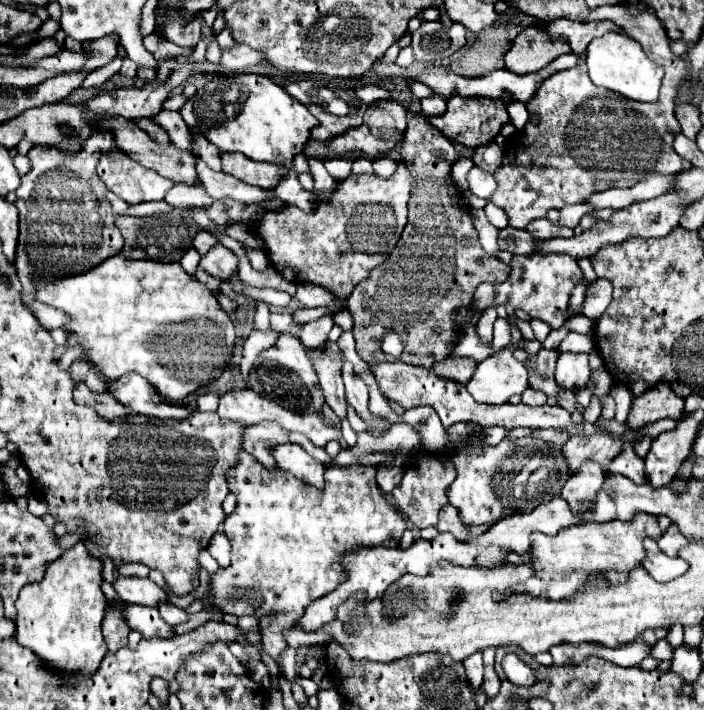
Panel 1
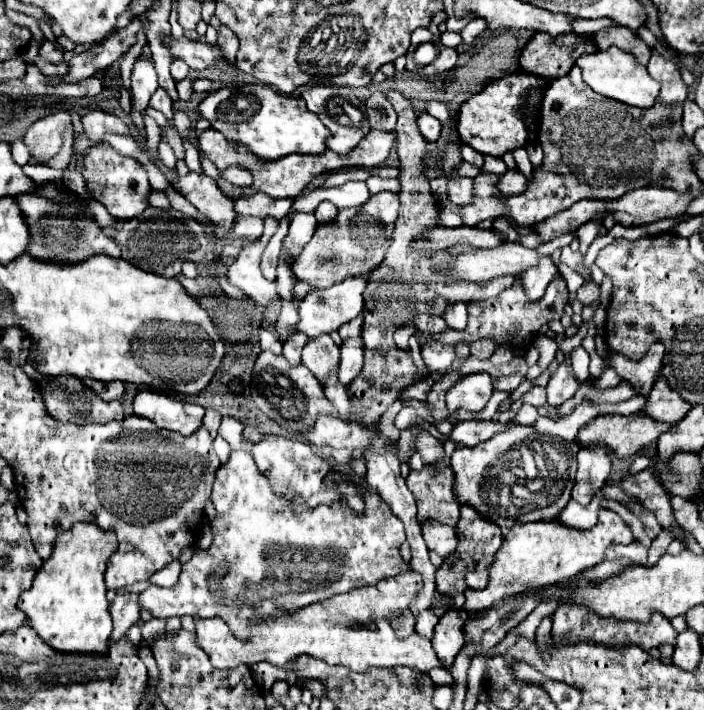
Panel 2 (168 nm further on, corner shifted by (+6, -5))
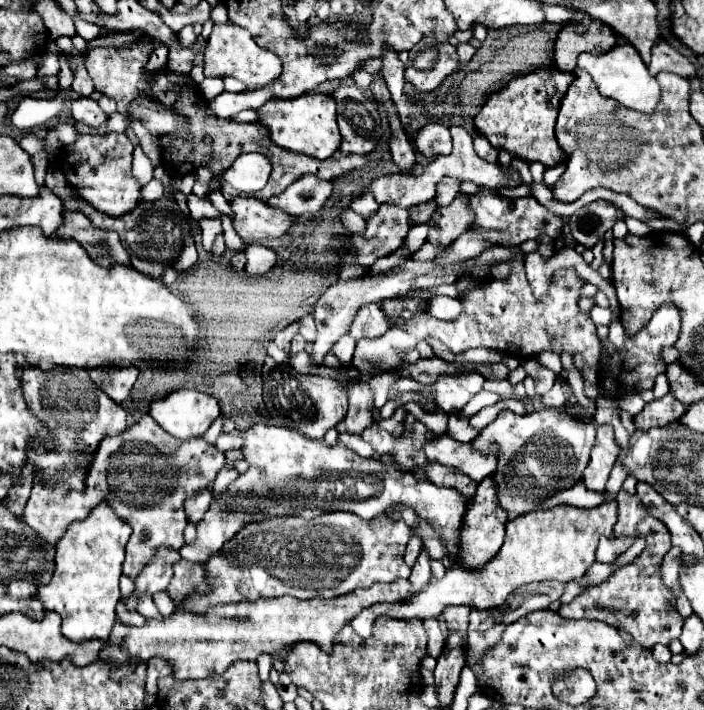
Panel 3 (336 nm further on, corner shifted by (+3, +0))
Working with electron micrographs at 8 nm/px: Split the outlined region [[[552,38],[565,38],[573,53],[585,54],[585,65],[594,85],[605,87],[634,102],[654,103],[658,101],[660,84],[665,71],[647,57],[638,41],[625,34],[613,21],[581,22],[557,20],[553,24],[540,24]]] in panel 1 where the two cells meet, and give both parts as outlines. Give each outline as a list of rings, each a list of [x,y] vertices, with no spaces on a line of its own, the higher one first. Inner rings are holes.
[[[557,20],[553,24],[540,24],[552,38],[565,38],[573,53],[585,54],[589,43],[608,32],[625,34],[621,27],[613,21],[581,22],[571,20]]]
[[[608,32],[591,41],[585,51],[585,65],[594,85],[605,87],[634,102],[654,103],[658,101],[660,84],[665,71],[647,57],[638,41],[627,34]]]

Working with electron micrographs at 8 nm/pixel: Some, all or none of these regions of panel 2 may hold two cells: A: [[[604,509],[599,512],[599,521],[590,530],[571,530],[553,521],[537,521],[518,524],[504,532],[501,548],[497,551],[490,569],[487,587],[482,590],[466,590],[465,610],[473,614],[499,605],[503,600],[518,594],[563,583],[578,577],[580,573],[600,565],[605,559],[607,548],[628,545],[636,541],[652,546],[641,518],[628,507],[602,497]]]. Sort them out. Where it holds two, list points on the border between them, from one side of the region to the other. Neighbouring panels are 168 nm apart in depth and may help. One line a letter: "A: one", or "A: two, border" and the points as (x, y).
A: two, border (604, 509), (608, 508), (615, 511), (629, 526), (631, 534), (635, 538)

